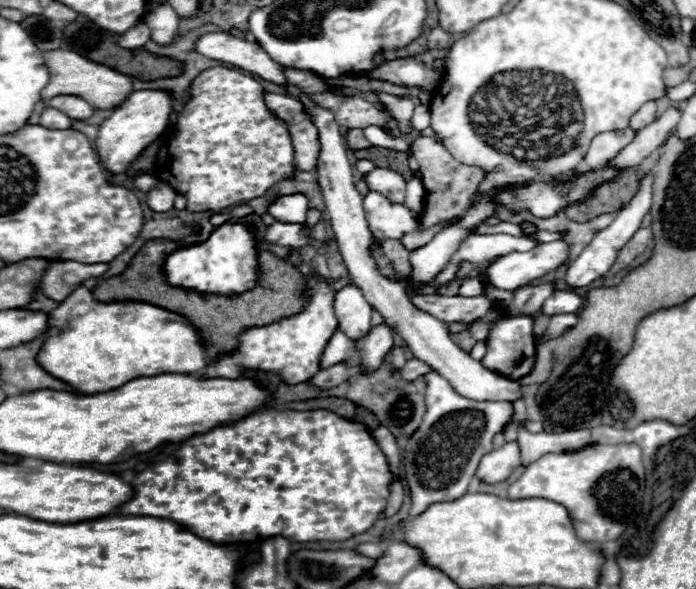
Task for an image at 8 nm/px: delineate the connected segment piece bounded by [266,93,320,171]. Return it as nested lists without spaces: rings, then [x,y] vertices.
[[[266,93],[266,105],[268,109],[286,121],[292,145],[296,149],[294,163],[300,171],[316,171],[318,155],[320,155],[320,139],[318,129],[310,115],[306,113],[300,99],[288,95],[288,93]]]

